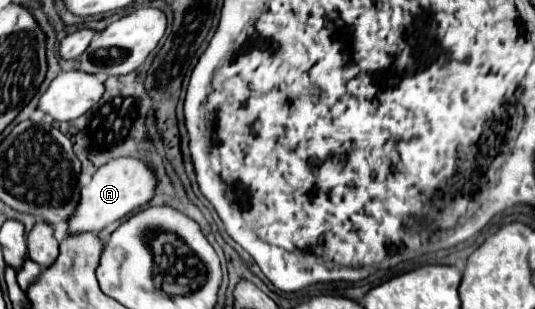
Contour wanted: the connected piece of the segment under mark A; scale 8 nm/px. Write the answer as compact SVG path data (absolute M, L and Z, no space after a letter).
M119 157L113 159L93 175L91 183L81 189L81 201L67 223L67 233L81 233L81 231L101 231L105 225L111 225L123 219L127 213L133 213L145 207L157 191L157 175L155 171L137 157Z

